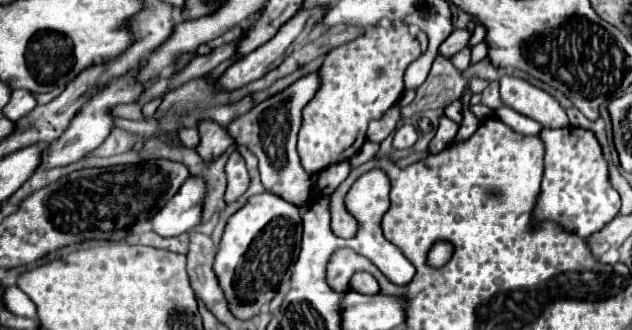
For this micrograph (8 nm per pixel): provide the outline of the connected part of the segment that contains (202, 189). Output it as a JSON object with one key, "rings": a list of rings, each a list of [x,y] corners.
{"rings":[[[189,176],[181,190],[151,218],[153,230],[165,238],[179,236],[201,224],[207,182],[203,176]]]}

